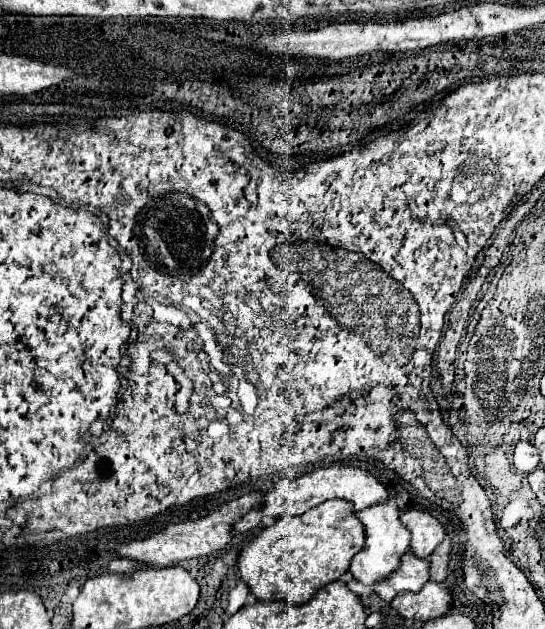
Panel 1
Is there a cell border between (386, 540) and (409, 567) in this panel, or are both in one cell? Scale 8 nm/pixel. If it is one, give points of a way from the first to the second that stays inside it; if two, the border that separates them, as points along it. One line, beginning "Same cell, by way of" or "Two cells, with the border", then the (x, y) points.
Two cells, with the border (372, 587), (376, 582), (394, 573), (394, 570), (400, 566), (402, 554), (407, 553), (407, 549), (409, 549)

